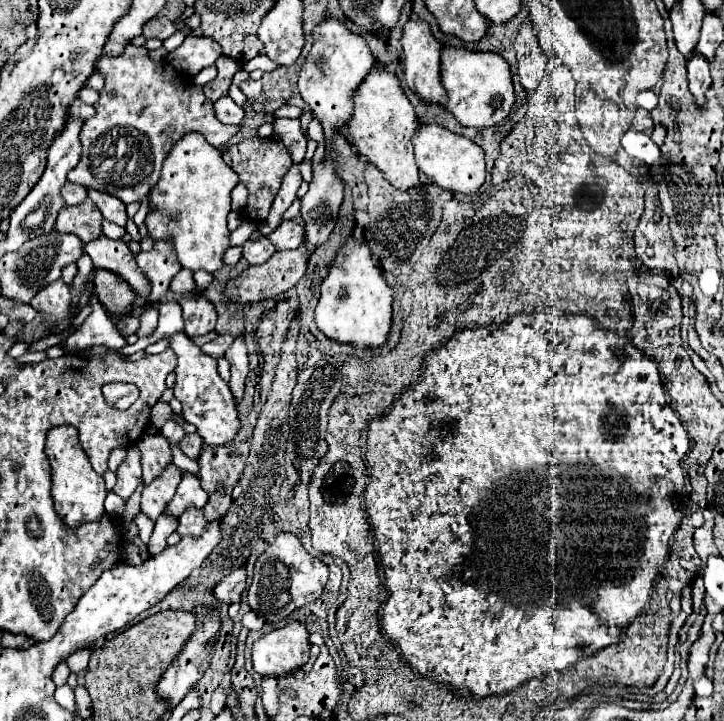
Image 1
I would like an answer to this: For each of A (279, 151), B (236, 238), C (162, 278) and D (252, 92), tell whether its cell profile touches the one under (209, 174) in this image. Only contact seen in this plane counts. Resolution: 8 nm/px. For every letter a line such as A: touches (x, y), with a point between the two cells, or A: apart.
A: touches (230, 168)
B: touches (229, 239)
C: touches (173, 248)
D: apart

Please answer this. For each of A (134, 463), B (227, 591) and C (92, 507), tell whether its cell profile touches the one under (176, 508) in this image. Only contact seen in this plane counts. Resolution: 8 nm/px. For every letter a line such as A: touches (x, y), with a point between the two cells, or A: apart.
A: apart
B: apart
C: apart

